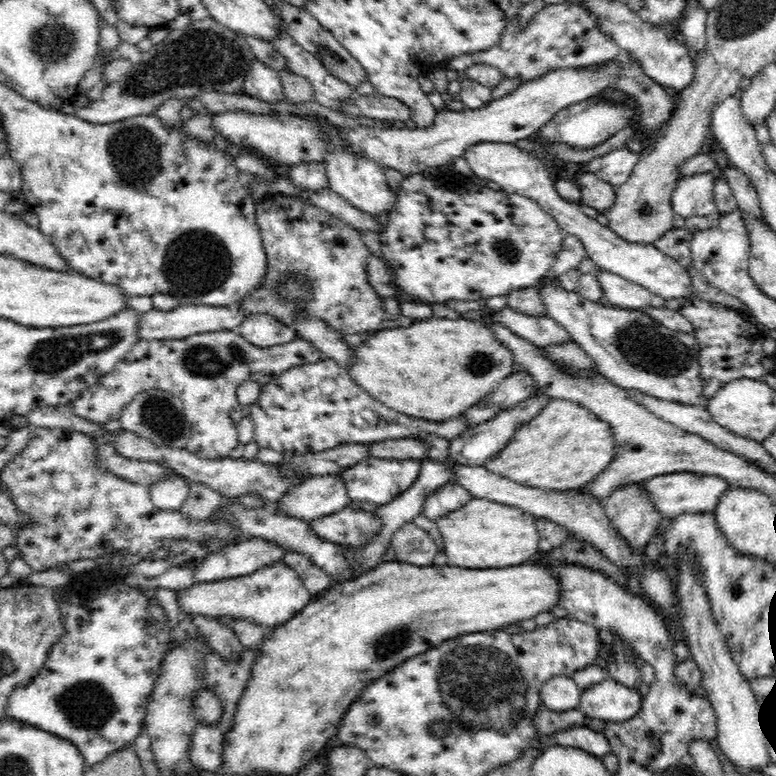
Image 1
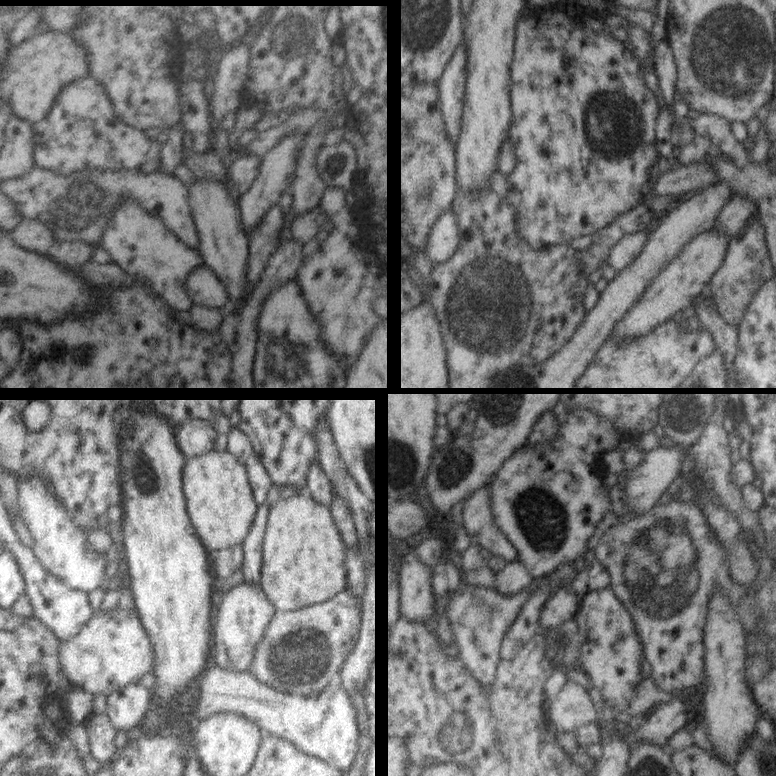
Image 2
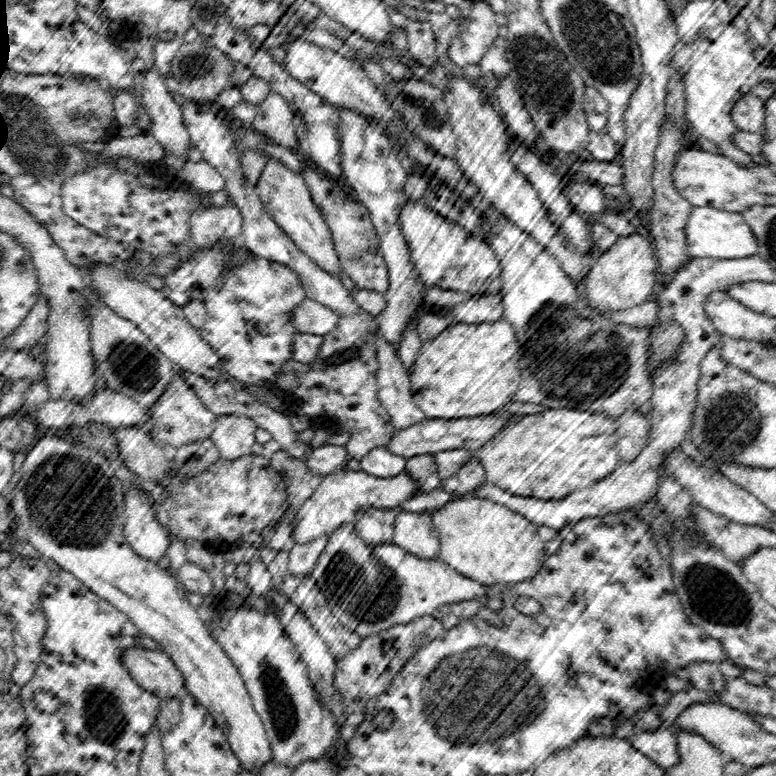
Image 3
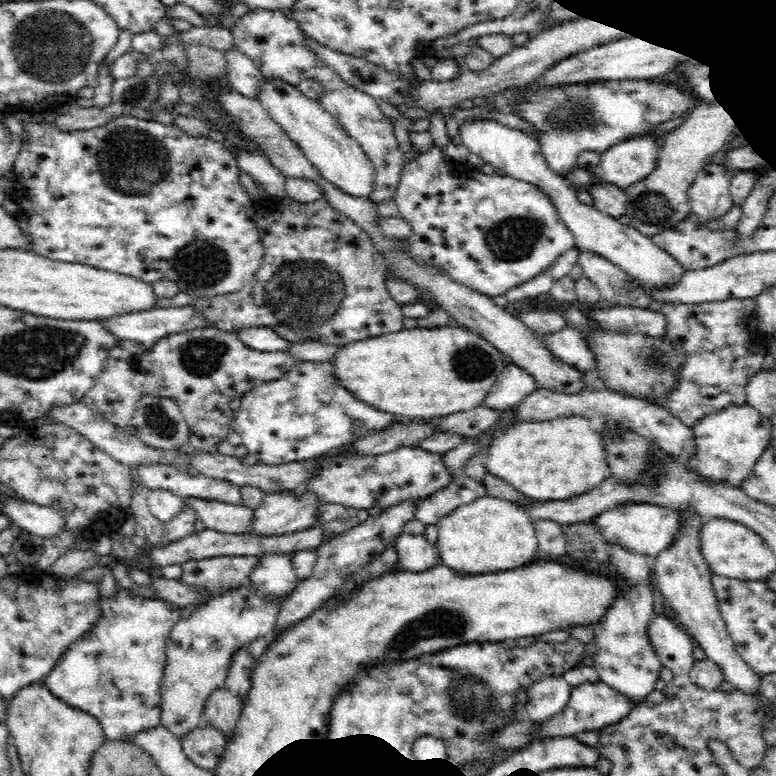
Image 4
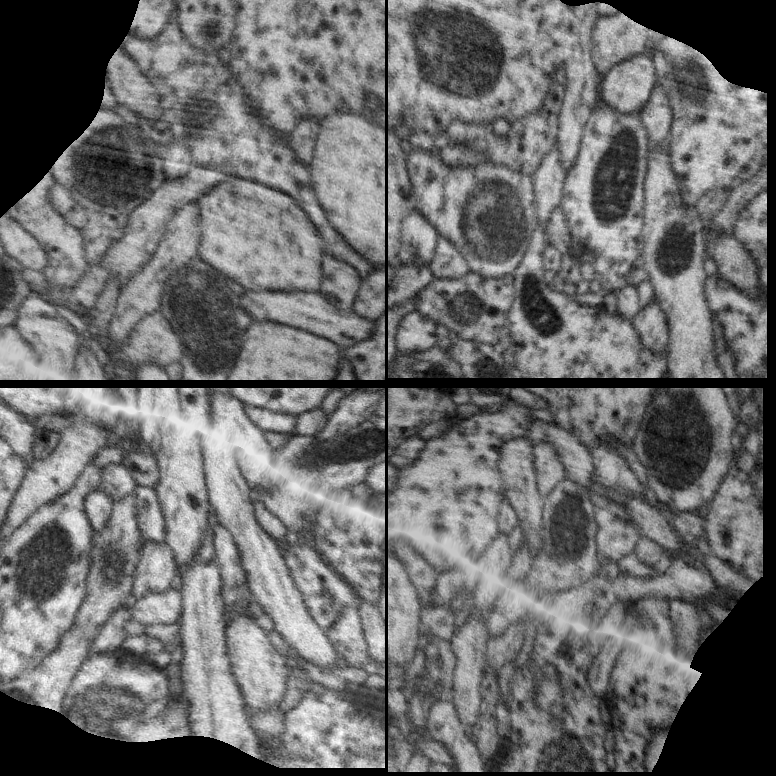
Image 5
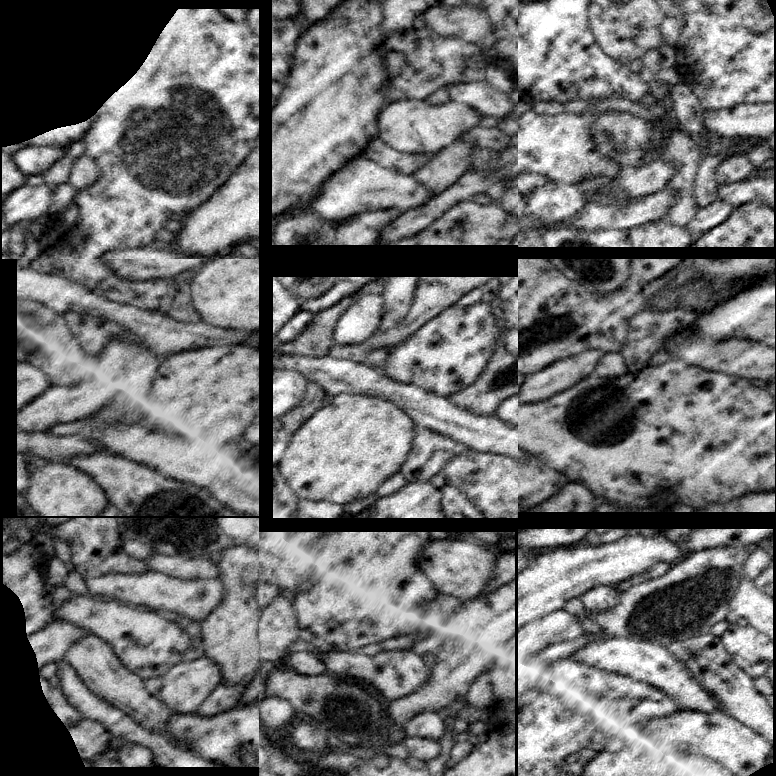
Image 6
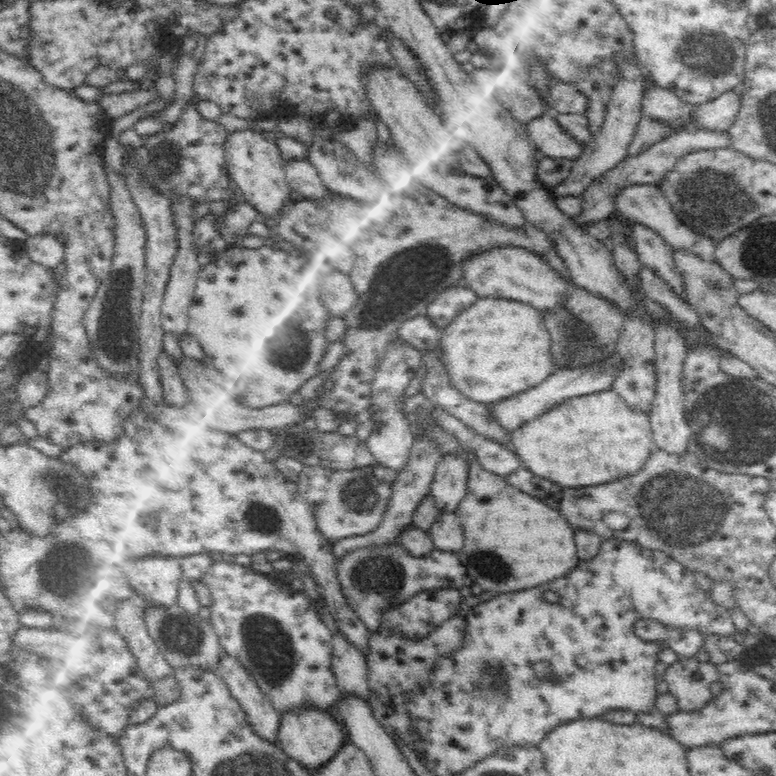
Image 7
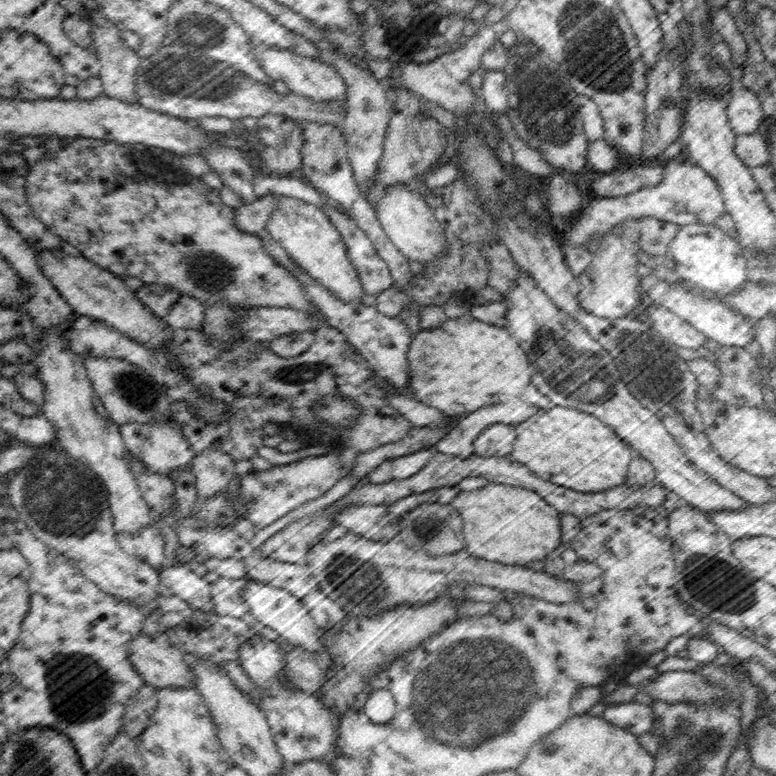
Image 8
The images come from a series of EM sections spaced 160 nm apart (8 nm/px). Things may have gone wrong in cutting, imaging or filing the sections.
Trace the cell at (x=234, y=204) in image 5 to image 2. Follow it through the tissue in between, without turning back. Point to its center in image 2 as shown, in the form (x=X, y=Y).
(x=303, y=561)

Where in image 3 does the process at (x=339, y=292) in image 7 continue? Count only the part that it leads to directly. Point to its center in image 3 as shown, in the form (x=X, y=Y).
(x=308, y=318)

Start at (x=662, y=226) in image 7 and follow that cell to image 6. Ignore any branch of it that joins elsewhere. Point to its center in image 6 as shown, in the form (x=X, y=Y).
(x=147, y=645)

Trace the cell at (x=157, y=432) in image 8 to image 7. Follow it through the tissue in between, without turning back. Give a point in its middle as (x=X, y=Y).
(x=173, y=392)

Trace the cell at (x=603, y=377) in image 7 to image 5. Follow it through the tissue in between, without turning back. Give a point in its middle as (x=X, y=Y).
(x=313, y=312)

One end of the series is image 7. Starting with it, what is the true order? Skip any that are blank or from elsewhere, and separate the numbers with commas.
7, 5, 3, 8, 6, 1, 4, 2

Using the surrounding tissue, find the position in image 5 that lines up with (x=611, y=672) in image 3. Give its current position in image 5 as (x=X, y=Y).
(x=342, y=0)

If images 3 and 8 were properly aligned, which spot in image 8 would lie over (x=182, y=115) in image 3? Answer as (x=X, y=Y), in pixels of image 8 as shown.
(x=167, y=124)

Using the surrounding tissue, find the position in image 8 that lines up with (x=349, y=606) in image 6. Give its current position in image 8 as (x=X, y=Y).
(x=505, y=223)

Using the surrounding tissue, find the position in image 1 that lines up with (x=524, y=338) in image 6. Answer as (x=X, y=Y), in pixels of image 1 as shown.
(x=237, y=365)

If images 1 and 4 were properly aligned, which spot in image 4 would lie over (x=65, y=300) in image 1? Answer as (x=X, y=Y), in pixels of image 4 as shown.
(x=60, y=293)

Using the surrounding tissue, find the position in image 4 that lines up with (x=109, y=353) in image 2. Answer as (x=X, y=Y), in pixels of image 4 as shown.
(x=346, y=657)

